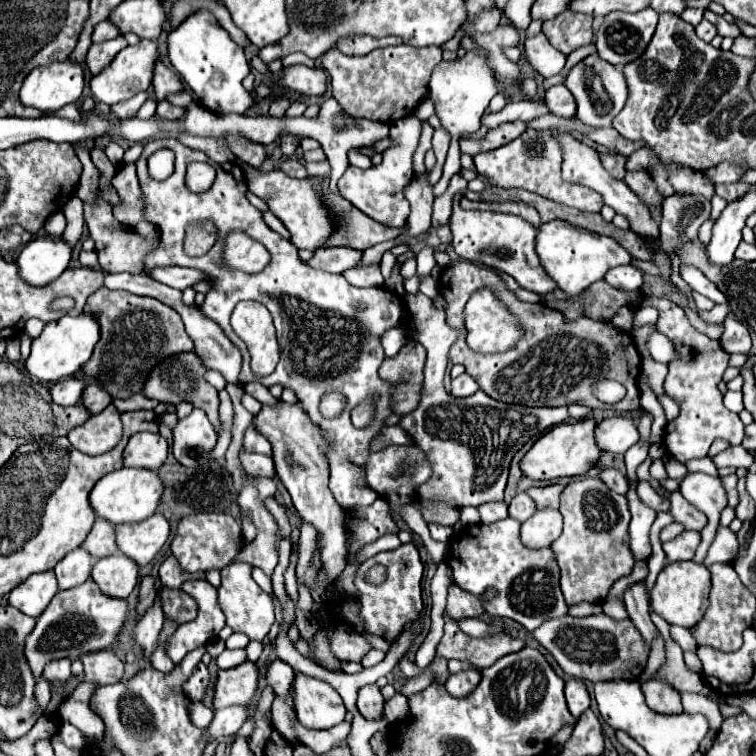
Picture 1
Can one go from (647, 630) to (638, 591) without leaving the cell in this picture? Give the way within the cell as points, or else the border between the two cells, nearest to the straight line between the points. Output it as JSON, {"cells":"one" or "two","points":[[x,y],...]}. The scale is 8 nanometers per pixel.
{"cells":"one","points":[[642,611]]}

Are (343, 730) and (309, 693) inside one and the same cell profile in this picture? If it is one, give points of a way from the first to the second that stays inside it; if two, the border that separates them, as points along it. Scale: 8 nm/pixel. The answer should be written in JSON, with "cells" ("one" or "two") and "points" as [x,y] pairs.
{"cells":"two","points":[[294,718],[299,720],[305,727],[318,730],[330,729],[345,720]]}

